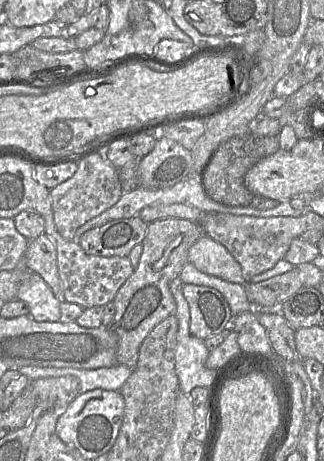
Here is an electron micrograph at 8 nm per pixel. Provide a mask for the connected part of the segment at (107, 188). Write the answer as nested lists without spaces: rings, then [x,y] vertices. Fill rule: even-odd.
[[[93,153],[77,165],[73,177],[50,190],[56,229],[66,240],[75,239],[79,227],[111,208],[122,196],[118,169],[103,153]]]

